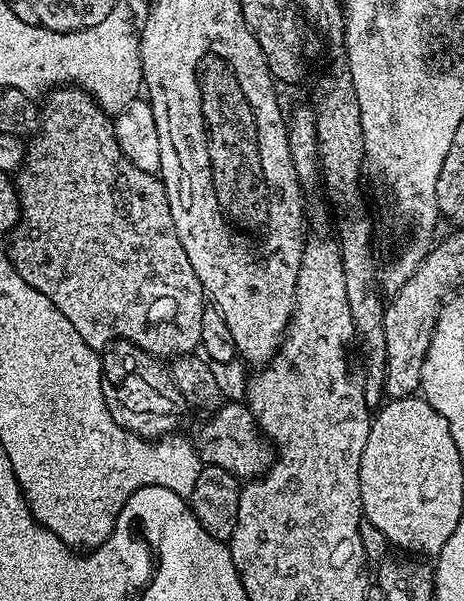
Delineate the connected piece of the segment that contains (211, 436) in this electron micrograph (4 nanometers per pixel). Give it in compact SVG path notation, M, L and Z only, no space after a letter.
M229 401L217 408L208 416L209 423L205 423L198 433L195 443L197 456L202 464L227 469L238 481L252 481L261 478L269 472L275 458L272 446L263 438L253 414L248 406L241 401Z

